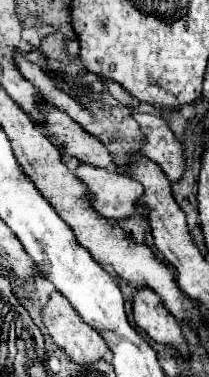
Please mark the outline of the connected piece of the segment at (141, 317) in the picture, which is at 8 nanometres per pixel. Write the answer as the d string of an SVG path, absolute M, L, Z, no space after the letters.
M136 288L132 296L134 322L158 344L168 344L178 348L184 358L188 358L188 346L182 338L178 320L164 308L160 296L152 288Z

